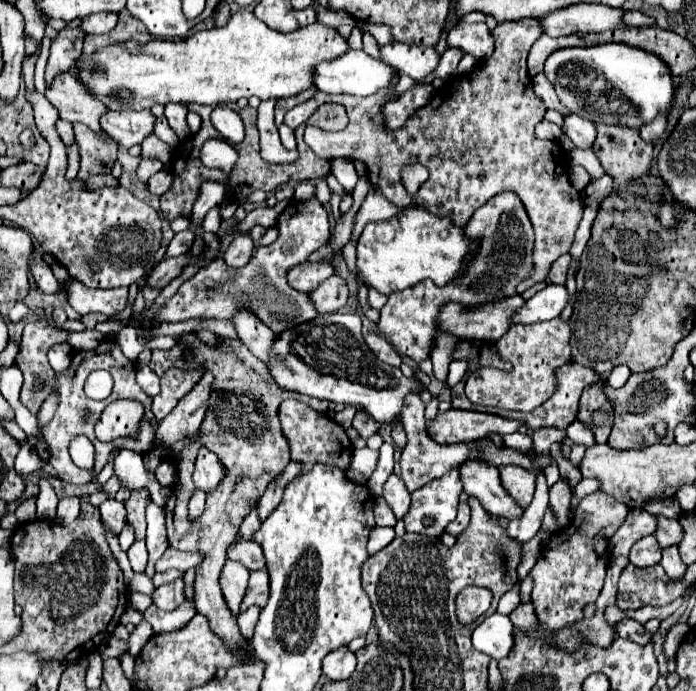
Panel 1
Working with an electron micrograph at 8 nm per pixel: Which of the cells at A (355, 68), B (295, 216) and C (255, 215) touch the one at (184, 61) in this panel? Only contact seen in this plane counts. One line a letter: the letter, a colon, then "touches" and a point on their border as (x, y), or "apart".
A: touches (323, 61)
B: apart
C: apart

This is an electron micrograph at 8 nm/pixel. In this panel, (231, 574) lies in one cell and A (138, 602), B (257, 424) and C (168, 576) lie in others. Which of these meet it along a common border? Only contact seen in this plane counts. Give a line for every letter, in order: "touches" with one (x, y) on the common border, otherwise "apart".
A: apart
B: touches (222, 591)
C: apart

